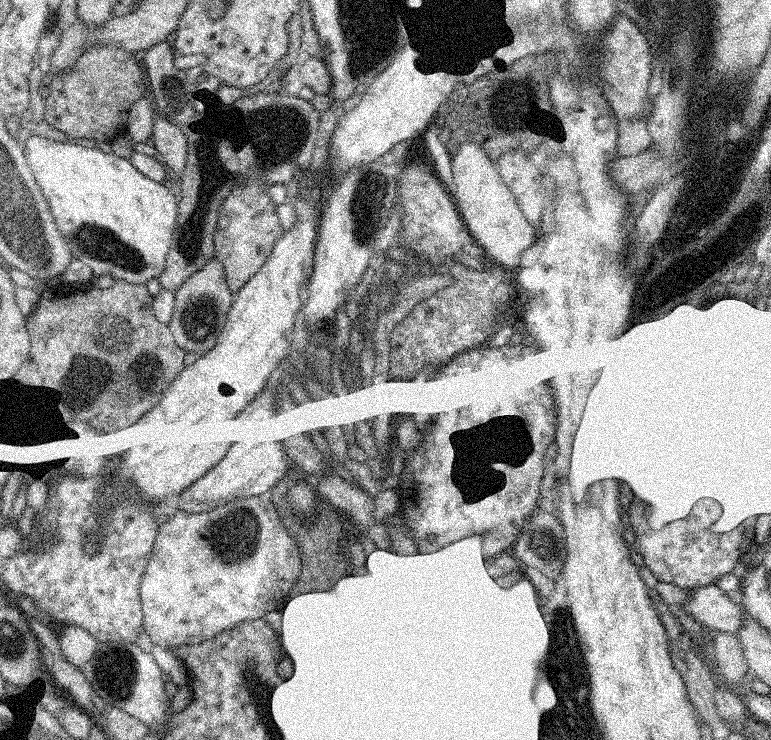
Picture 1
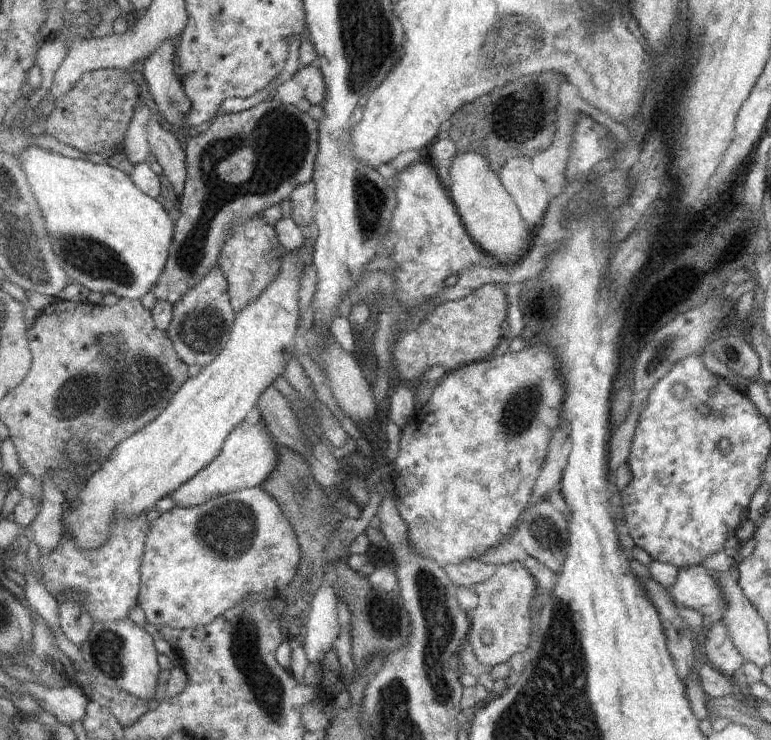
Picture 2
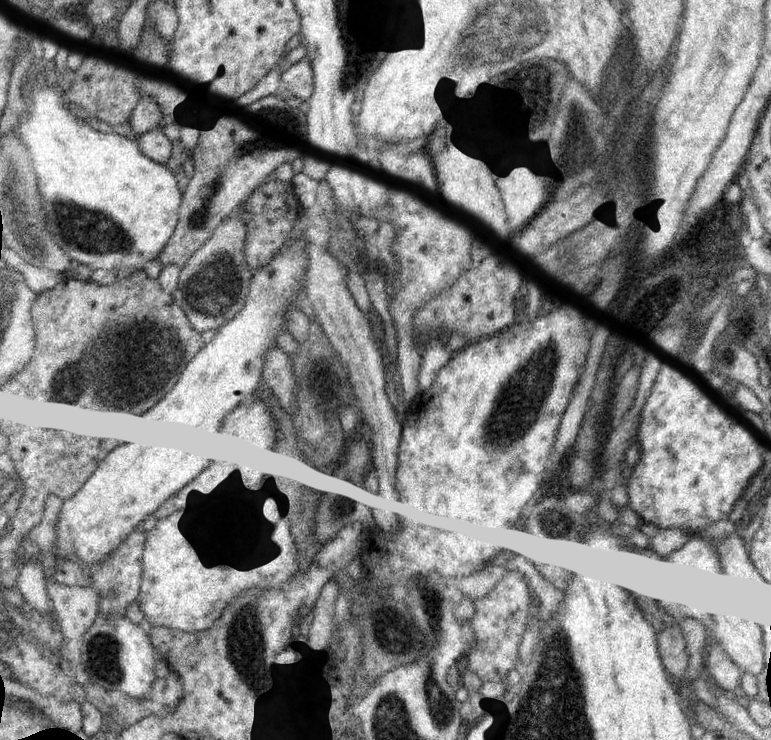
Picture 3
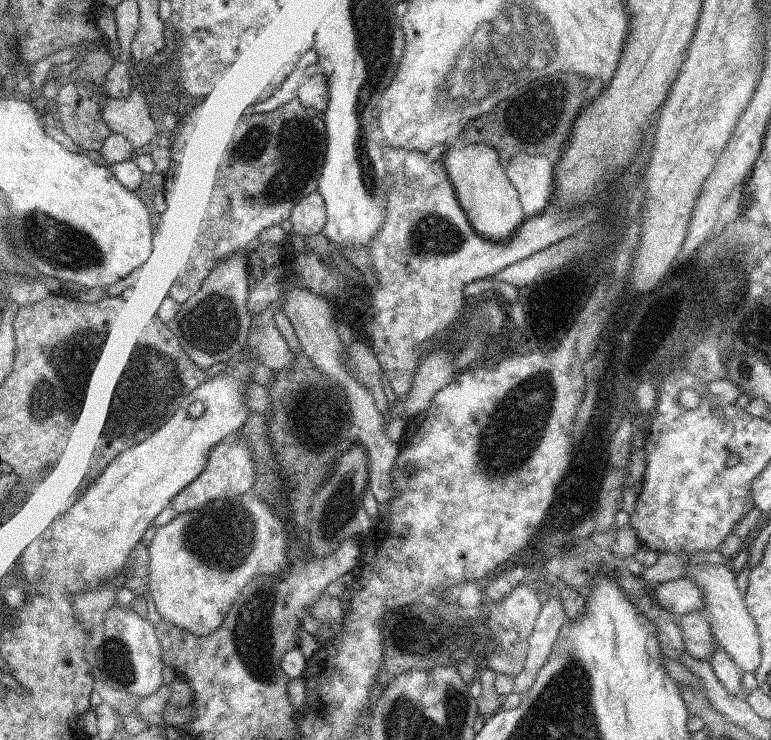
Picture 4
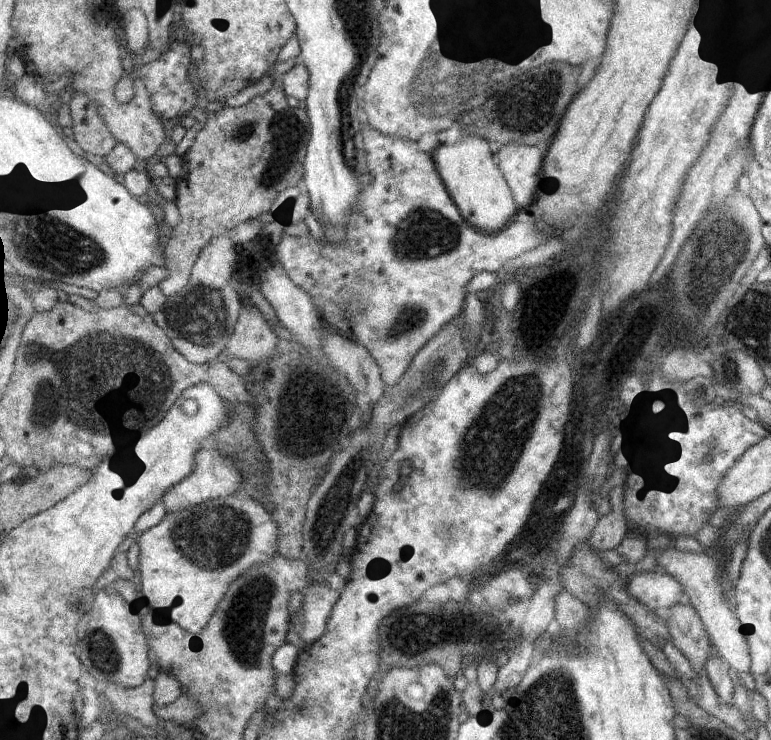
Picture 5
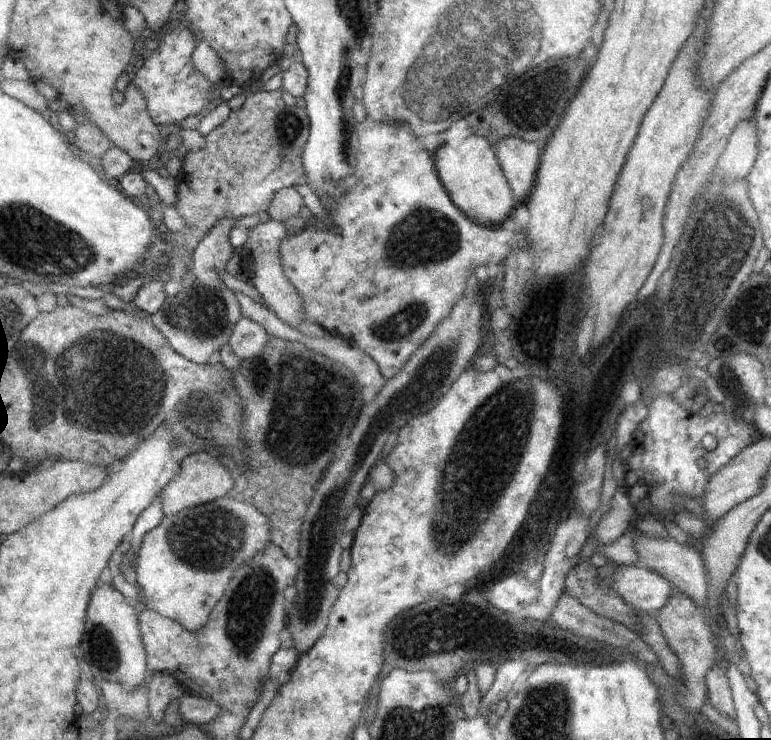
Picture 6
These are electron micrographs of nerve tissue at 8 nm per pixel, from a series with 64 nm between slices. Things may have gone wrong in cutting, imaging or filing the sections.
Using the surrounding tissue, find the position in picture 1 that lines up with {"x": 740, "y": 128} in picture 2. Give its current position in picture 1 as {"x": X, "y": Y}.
{"x": 739, "y": 118}

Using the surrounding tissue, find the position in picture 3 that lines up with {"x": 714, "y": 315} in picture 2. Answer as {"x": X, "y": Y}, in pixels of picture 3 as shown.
{"x": 709, "y": 314}

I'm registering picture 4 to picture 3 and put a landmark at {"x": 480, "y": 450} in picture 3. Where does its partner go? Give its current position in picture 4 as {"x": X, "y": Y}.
{"x": 485, "y": 463}

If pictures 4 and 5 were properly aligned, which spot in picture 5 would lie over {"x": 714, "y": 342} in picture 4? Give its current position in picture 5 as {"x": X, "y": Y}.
{"x": 703, "y": 336}

